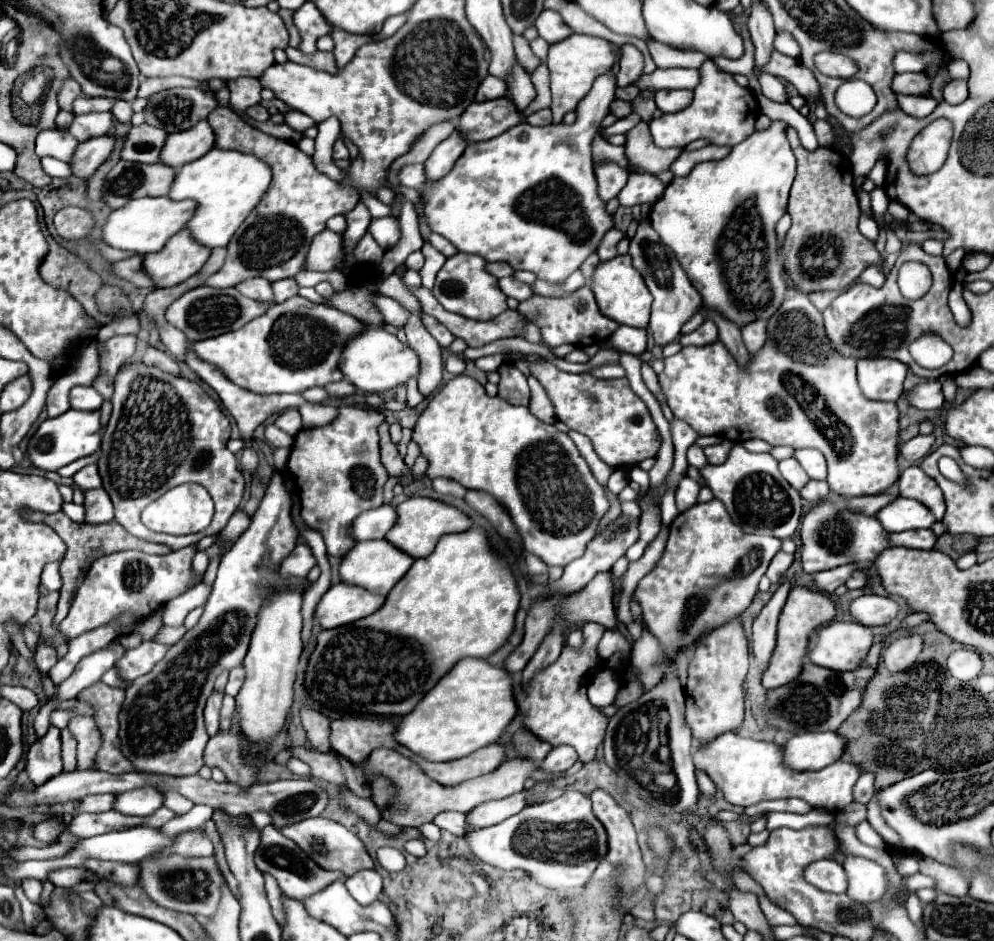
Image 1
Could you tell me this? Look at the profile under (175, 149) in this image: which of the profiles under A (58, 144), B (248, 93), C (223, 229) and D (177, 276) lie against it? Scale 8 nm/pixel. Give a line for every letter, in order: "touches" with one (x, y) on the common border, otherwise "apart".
A: apart
B: apart
C: touches (195, 159)
D: apart

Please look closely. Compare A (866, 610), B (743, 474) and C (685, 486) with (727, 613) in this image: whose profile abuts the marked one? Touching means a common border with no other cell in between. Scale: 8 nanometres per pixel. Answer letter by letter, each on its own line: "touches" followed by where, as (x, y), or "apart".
A: apart
B: touches (740, 525)
C: touches (689, 508)

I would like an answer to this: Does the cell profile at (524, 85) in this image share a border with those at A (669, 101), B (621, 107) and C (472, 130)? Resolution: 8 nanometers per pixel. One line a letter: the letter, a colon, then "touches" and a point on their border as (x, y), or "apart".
A: apart
B: apart
C: touches (514, 103)

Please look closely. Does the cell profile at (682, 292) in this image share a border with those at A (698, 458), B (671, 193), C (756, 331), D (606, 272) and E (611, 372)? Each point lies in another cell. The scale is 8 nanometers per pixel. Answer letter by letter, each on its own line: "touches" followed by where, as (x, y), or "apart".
A: apart
B: touches (677, 261)
C: apart
D: touches (645, 285)
E: apart

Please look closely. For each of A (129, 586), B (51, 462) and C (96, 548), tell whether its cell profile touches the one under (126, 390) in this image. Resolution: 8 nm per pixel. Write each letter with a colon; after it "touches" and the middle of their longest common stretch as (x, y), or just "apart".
A: touches (182, 547)
B: touches (101, 442)
C: touches (140, 537)

